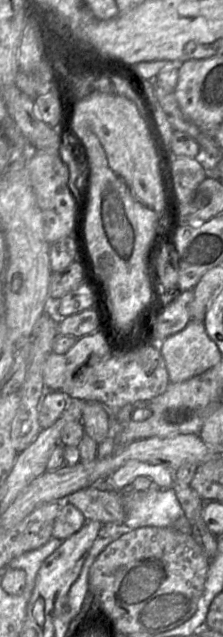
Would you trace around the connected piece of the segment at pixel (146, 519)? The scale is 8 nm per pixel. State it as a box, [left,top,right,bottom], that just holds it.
[121,485,185,529]

